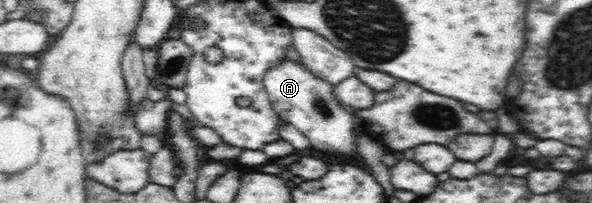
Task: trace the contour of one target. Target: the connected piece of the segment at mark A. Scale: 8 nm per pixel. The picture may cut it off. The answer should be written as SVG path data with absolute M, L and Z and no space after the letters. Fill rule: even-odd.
M291 61L276 62L267 73L263 75L263 87L267 97L271 100L273 108L280 115L283 122L291 124L299 130L321 151L327 151L327 155L343 155L347 159L357 159L357 147L355 147L355 125L351 115L341 107L341 103L333 97L333 87L329 81L323 81L321 77L315 77L310 69L303 65L295 65Z

